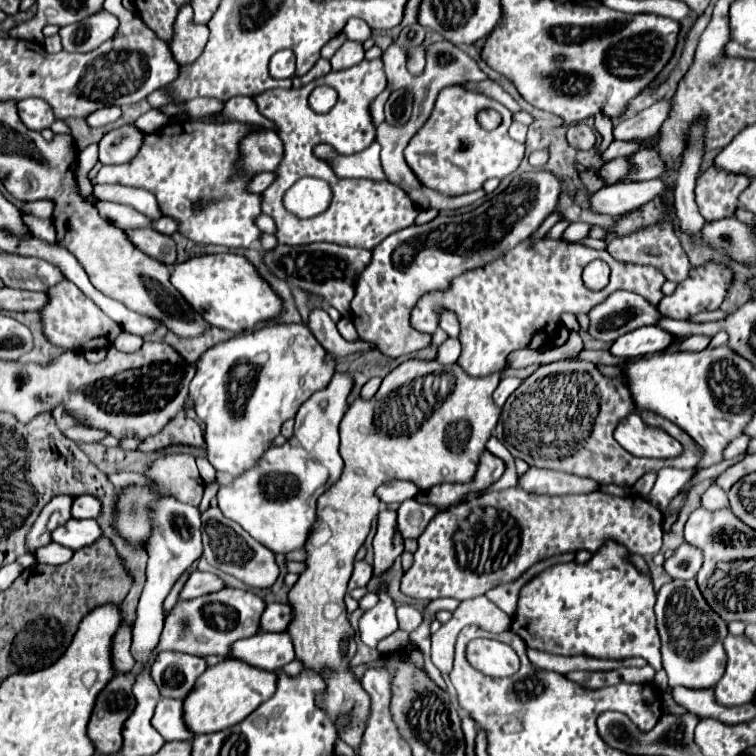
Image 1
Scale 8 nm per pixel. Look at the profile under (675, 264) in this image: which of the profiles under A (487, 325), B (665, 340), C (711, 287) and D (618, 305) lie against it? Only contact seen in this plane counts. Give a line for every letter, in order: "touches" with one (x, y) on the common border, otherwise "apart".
A: touches (635, 264)
B: apart
C: touches (686, 277)
D: apart

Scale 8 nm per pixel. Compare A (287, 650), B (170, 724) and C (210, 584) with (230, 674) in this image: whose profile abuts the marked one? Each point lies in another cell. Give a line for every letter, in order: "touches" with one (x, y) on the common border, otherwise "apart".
A: touches (249, 664)
B: touches (183, 720)
C: apart

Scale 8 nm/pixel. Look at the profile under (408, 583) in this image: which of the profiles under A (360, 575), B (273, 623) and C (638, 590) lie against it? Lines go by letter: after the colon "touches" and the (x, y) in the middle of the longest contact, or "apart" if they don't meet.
A: apart
B: apart
C: touches (615, 541)

